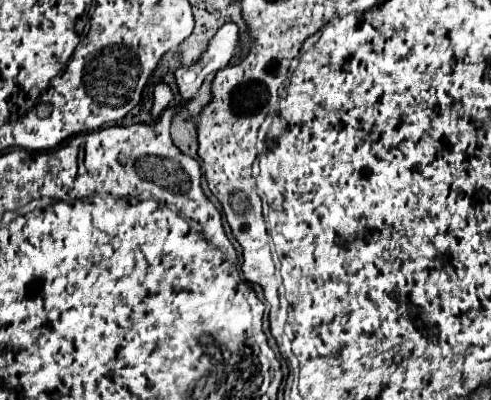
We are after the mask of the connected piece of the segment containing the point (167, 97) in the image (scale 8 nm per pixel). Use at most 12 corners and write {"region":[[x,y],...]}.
{"region":[[169,85],[155,87],[155,103],[151,117],[157,117],[167,105],[171,105]]}

